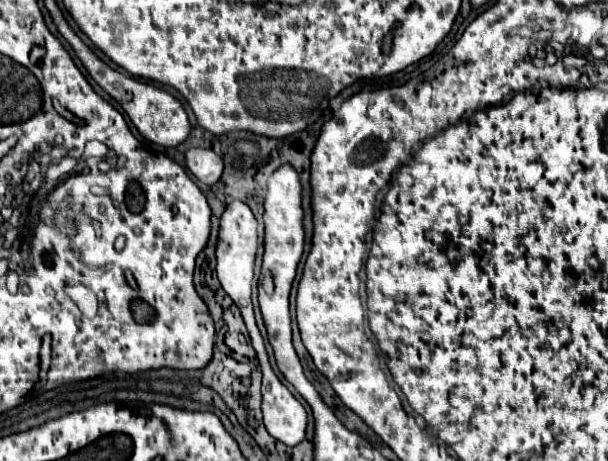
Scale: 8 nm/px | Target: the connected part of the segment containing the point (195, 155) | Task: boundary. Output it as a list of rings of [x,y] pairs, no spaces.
[[[201,147],[187,149],[185,165],[205,185],[215,185],[223,173],[223,161],[211,149],[201,149]]]

